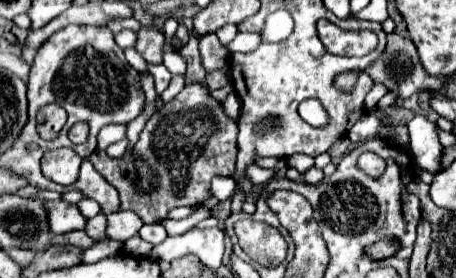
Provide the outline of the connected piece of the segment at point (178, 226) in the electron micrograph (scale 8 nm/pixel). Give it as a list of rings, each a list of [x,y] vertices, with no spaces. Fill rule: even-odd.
[[[199,209],[185,219],[173,220],[165,218],[160,220],[160,224],[165,228],[169,236],[177,236],[192,229],[195,224],[204,220],[204,216],[208,218],[212,216],[212,214],[212,210]]]

